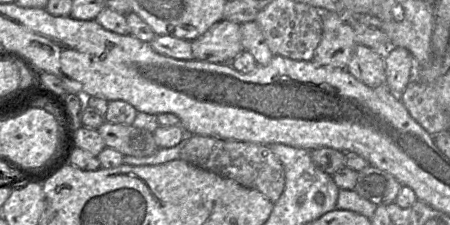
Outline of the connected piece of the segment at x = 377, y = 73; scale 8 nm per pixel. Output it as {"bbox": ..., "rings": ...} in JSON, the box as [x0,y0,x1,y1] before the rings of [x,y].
{"bbox":[346,44,385,87],"rings":[[[356,44],[346,70],[370,87],[385,85],[385,62],[382,54],[370,47]]]}

